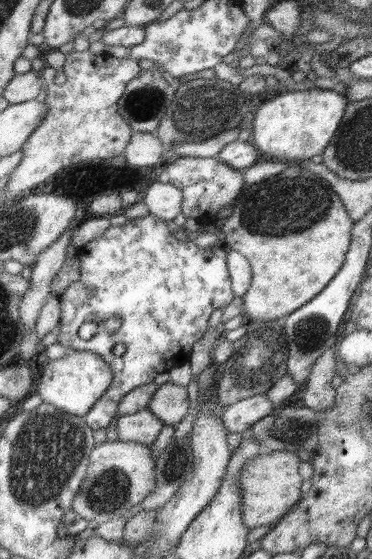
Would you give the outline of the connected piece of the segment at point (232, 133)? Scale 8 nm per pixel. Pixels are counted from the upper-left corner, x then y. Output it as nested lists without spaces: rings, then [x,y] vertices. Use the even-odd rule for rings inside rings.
[[[238,125],[227,129],[199,142],[179,142],[173,144],[169,149],[172,158],[177,157],[195,157],[195,158],[216,158],[219,151],[225,144],[237,140],[237,132],[240,131]]]

